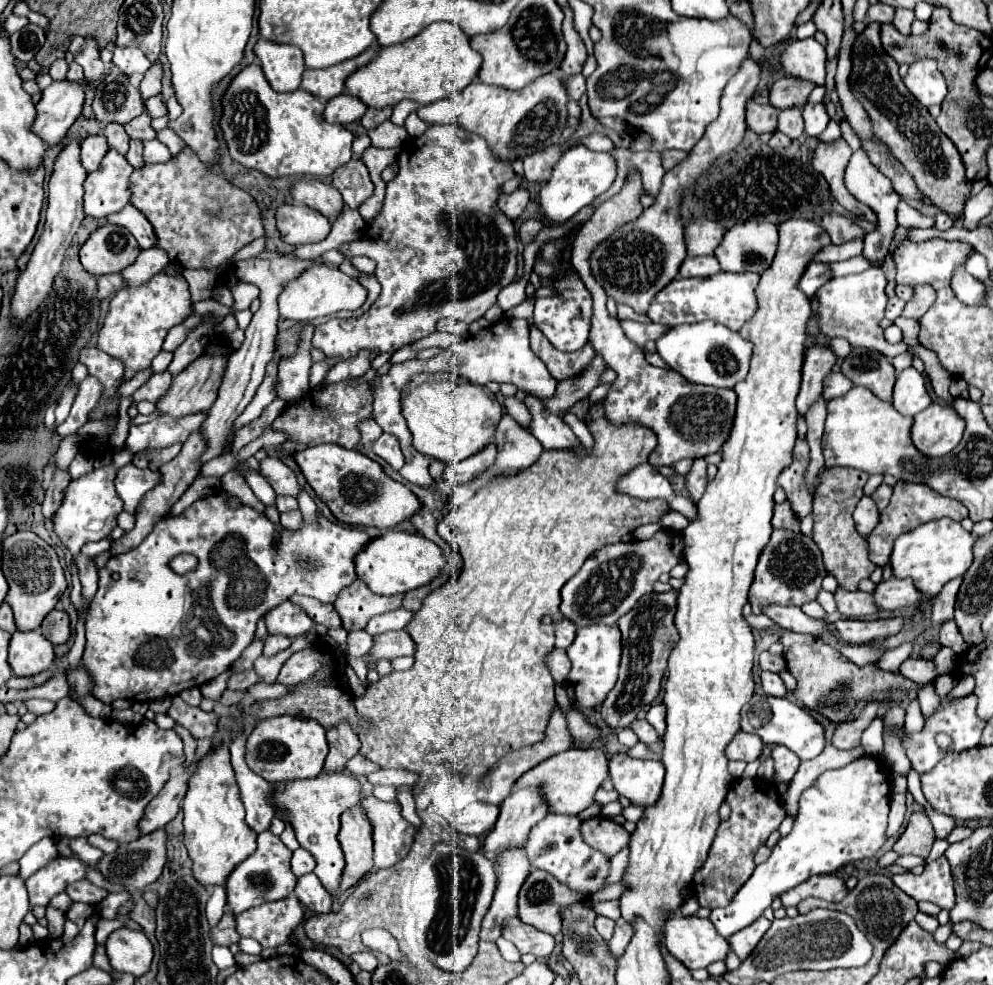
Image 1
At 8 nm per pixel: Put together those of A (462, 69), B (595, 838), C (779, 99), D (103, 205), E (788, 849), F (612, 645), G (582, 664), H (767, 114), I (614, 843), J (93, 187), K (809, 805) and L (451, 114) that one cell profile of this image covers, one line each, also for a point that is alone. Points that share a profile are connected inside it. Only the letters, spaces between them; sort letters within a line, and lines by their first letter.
A
B I
C
D J
E K
F G
H
L

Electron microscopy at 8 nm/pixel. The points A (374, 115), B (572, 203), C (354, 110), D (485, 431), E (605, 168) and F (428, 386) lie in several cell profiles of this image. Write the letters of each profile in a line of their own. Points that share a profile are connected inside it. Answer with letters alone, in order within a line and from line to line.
A
B E
C
D F

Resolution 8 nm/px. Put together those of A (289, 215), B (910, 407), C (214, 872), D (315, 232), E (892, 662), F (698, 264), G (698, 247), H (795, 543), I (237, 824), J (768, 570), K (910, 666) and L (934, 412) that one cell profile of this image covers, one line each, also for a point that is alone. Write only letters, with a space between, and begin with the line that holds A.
A D
B
C I
E
F
G
H J
K
L

